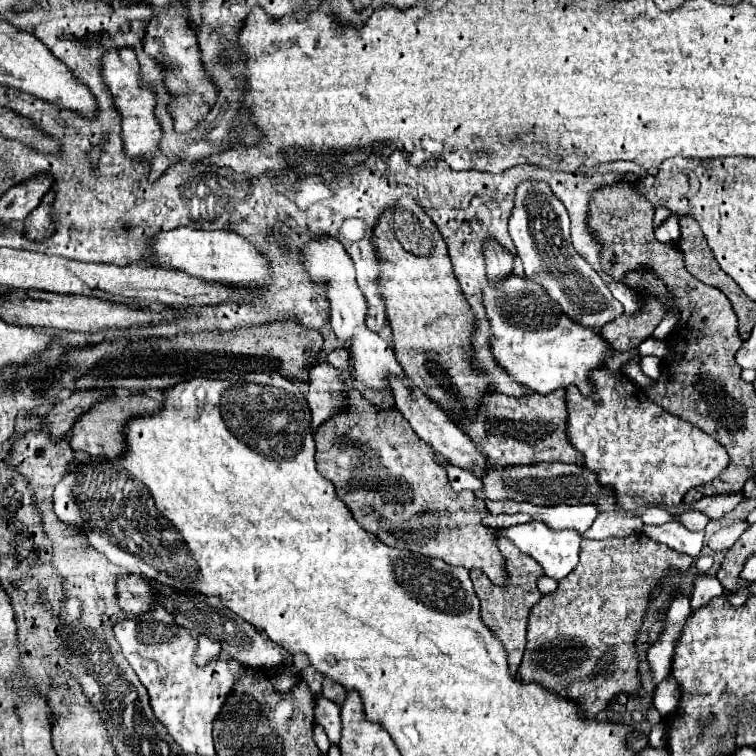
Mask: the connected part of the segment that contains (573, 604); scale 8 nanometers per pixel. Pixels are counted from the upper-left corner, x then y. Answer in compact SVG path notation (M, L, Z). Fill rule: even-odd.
M644 533L630 537L610 537L610 539L584 539L580 549L580 563L570 575L566 575L558 589L550 595L542 595L540 603L530 609L528 617L528 645L524 659L520 663L518 675L526 683L542 683L544 687L554 689L562 697L576 699L584 705L584 715L596 717L608 707L614 695L618 693L636 693L640 687L638 679L638 659L634 655L634 639L640 627L650 591L658 581L668 573L670 567L688 569L692 557L670 549L664 543L658 543Z

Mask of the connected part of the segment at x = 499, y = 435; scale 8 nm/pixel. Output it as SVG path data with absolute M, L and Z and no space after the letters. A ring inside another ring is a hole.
M564 389L550 395L530 393L522 399L502 393L488 393L474 421L464 421L462 431L476 443L476 449L492 467L532 465L532 463L582 463L582 455L566 441Z

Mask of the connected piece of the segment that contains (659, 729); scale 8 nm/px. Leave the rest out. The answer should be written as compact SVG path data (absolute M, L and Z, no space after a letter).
M662 723L654 725L648 737L650 737L650 745L652 747L666 747L666 729L662 727Z

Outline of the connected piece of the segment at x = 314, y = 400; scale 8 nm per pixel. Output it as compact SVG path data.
M320 363L310 371L308 407L312 413L314 429L344 407L340 375L342 375L342 371L328 363Z

